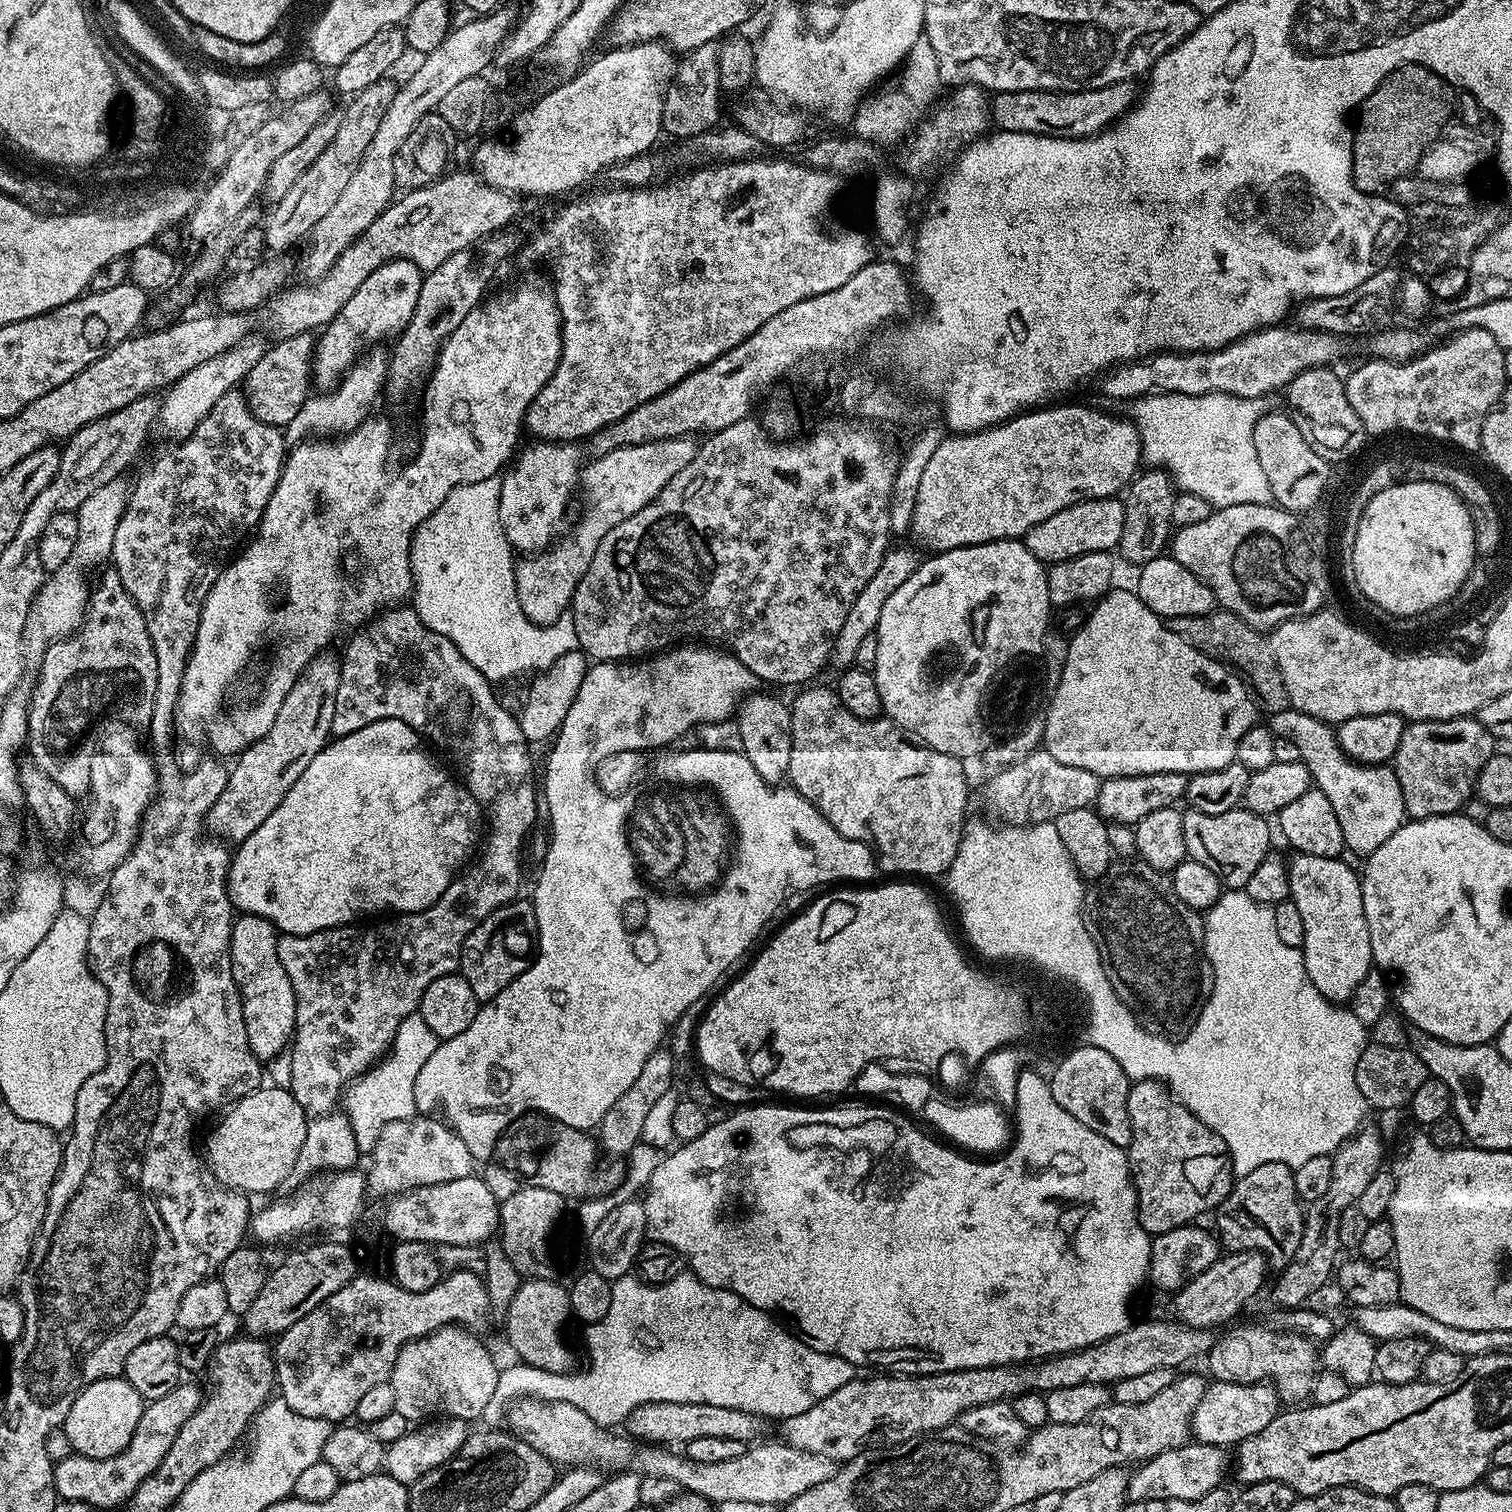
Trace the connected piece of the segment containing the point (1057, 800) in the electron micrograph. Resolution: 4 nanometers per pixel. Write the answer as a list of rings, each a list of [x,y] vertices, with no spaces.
[[[1046,750],[1036,751],[1024,761],[999,769],[984,788],[984,800],[988,808],[1004,824],[1023,826],[1055,821],[1066,810],[1078,810],[1095,805],[1101,777],[1090,770],[1078,770],[1078,766],[1058,762]]]

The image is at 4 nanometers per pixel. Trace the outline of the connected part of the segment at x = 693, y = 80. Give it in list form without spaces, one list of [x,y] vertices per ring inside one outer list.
[[[715,43],[703,44],[679,61],[676,76],[664,99],[663,131],[672,136],[691,138],[713,131],[721,123],[718,48]]]

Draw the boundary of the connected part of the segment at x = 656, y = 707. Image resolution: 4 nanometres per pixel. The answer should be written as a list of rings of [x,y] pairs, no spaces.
[[[676,646],[639,662],[593,663],[551,741],[552,749],[548,752],[548,761],[542,766],[542,776],[588,776],[588,792],[597,792],[592,790],[594,786],[590,784],[596,784],[596,771],[602,762],[606,762],[606,758],[623,752],[643,753],[644,748],[667,749],[695,724],[716,724],[728,715],[731,717],[740,701],[755,693],[756,687],[756,676],[742,666],[738,657],[720,646]]]

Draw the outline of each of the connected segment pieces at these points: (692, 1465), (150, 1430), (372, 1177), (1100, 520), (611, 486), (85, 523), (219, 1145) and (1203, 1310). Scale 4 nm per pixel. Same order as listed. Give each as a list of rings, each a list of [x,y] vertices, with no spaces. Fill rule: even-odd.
[[[783,1442],[764,1443],[753,1443],[745,1447],[738,1458],[730,1458],[726,1462],[694,1462],[689,1456],[664,1446],[644,1446],[636,1456],[634,1468],[641,1476],[671,1478],[685,1493],[701,1496],[716,1506],[726,1502],[762,1502],[783,1506],[812,1486],[818,1486],[818,1482],[826,1482],[826,1478],[833,1476],[837,1470],[837,1461],[822,1458],[822,1454],[794,1450],[794,1446]]]
[[[181,1382],[170,1394],[162,1394],[162,1398],[145,1403],[142,1418],[138,1418],[138,1430],[134,1430],[134,1438],[114,1458],[98,1458],[91,1460],[85,1456],[70,1455],[55,1461],[52,1470],[52,1484],[60,1500],[77,1500],[94,1506],[97,1510],[116,1508],[127,1504],[136,1487],[149,1476],[162,1462],[164,1452],[170,1450],[170,1442],[182,1430],[186,1418],[196,1413],[196,1407],[202,1399],[201,1389]]]
[[[420,1114],[411,1120],[402,1122],[390,1122],[386,1130],[378,1138],[376,1147],[370,1153],[372,1169],[367,1169],[366,1183],[373,1193],[388,1192],[387,1194],[399,1194],[410,1188],[421,1188],[422,1186],[434,1186],[442,1182],[454,1182],[454,1178],[466,1178],[473,1175],[474,1157],[472,1149],[466,1146],[462,1138],[452,1128],[449,1128],[443,1119],[437,1120],[428,1114]]]
[[[1120,498],[1106,500],[1087,500],[1078,502],[1066,510],[1058,510],[1046,522],[1038,522],[1022,537],[1024,545],[1046,566],[1051,566],[1078,558],[1078,554],[1091,552],[1112,552],[1122,538],[1122,518],[1124,517],[1124,502]]]
[[[669,436],[667,440],[654,440],[652,442],[642,442],[641,444],[627,444],[625,448],[619,448],[618,450],[610,450],[604,456],[596,456],[592,458],[592,461],[587,461],[587,464],[583,467],[580,474],[580,481],[582,483],[582,496],[584,492],[584,513],[580,516],[580,521],[572,528],[572,533],[568,537],[565,535],[563,539],[552,545],[551,548],[537,552],[535,554],[529,555],[527,558],[521,559],[516,565],[516,589],[518,590],[518,596],[520,598],[520,605],[522,610],[527,614],[529,620],[533,620],[535,624],[552,624],[559,618],[559,616],[565,615],[569,611],[570,605],[572,603],[572,595],[574,590],[578,586],[578,582],[586,574],[586,570],[590,566],[590,562],[594,558],[594,550],[598,550],[600,545],[600,540],[606,538],[606,534],[610,530],[614,530],[614,526],[618,526],[618,522],[626,522],[626,518],[630,518],[630,514],[638,514],[638,510],[642,510],[642,506],[646,506],[650,503],[653,498],[659,494],[663,488],[667,486],[670,482],[670,478],[674,478],[674,474],[678,474],[686,466],[690,466],[690,462],[696,457],[698,451],[697,441],[692,441],[695,439],[689,438],[688,436]]]
[[[123,479],[111,480],[96,490],[76,511],[78,518],[78,542],[74,542],[74,554],[60,569],[51,573],[38,590],[34,602],[30,606],[30,614],[26,618],[24,631],[24,655],[29,661],[39,661],[55,640],[63,640],[79,629],[84,621],[84,613],[88,611],[90,580],[84,577],[84,571],[91,564],[100,564],[109,559],[114,546],[114,530],[118,530],[118,522],[128,505],[129,485]]]
[[[261,1086],[249,1096],[243,1096],[241,1100],[237,1100],[227,1109],[227,1112],[228,1117],[213,1130],[212,1137],[208,1140],[206,1160],[212,1175],[224,1187],[245,1194],[272,1192],[280,1183],[283,1185],[298,1162],[302,1142],[306,1142],[306,1114],[302,1105],[292,1097],[288,1088]]]
[[[1232,1252],[1221,1255],[1219,1260],[1213,1262],[1206,1271],[1198,1274],[1192,1281],[1184,1285],[1179,1292],[1175,1293],[1176,1312],[1179,1323],[1188,1324],[1191,1328],[1206,1328],[1216,1330],[1219,1324],[1232,1320],[1256,1295],[1264,1284],[1264,1275],[1269,1275],[1268,1262],[1261,1252]]]

